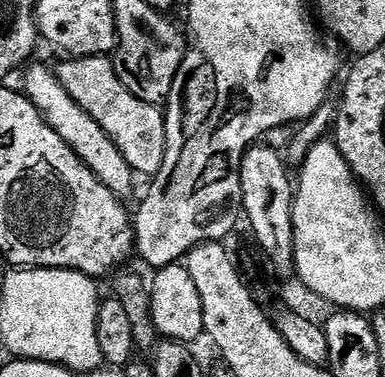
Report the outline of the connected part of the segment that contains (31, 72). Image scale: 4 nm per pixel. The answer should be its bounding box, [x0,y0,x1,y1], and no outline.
[23,65,135,199]

